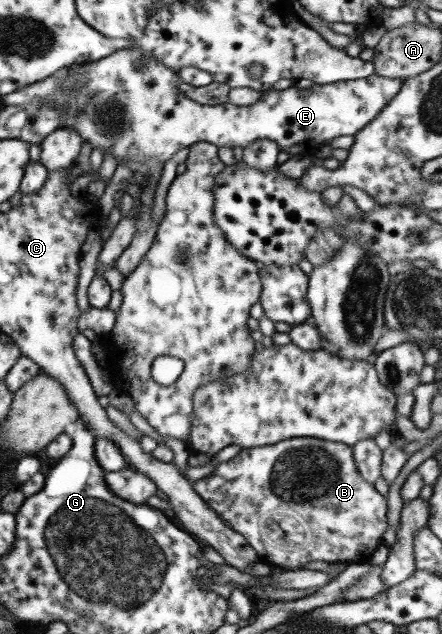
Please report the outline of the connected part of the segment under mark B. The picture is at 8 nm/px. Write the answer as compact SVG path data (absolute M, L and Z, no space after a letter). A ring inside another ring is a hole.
M299 437L279 441L278 443L243 448L234 458L218 464L211 474L193 482L193 488L198 495L231 527L246 538L249 545L254 548L260 561L264 561L272 566L280 566L284 569L298 569L310 561L327 561L330 564L336 562L362 563L368 562L369 557L378 549L385 545L382 534L386 531L387 522L387 499L382 496L374 485L368 483L357 470L355 459L353 458L352 446L345 443L329 442L328 440Z

